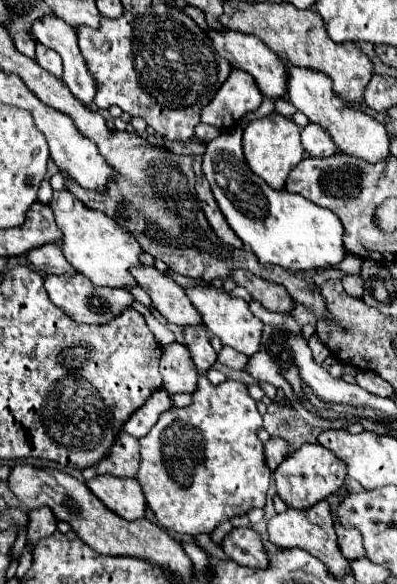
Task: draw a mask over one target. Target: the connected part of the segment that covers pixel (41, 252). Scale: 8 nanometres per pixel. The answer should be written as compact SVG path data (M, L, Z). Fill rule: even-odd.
M43 245L33 251L29 251L27 261L37 269L43 271L45 275L67 275L67 273L77 273L73 271L71 263L67 263L61 247L57 245Z

